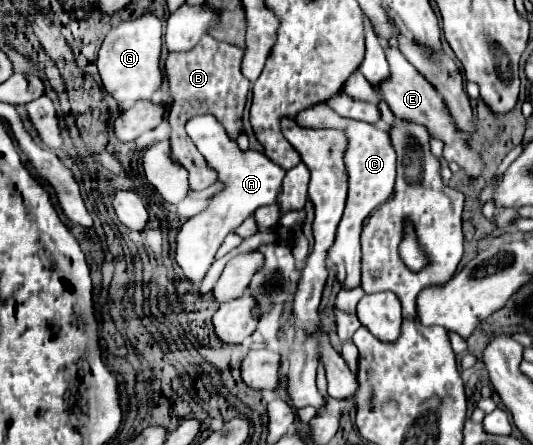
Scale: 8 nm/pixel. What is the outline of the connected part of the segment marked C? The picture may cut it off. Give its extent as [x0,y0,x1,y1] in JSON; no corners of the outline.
[298,104,396,288]

